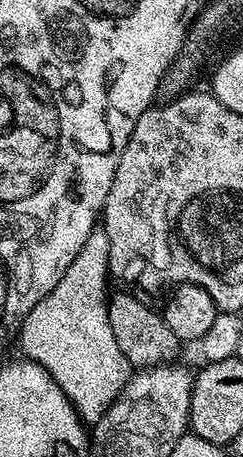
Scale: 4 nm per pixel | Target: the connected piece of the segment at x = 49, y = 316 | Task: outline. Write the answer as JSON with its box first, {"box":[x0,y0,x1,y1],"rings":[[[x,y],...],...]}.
{"box":[19,230,131,426],"rings":[[[95,230],[87,238],[83,250],[67,266],[67,274],[59,278],[55,290],[39,301],[25,316],[19,329],[20,355],[34,360],[61,387],[73,403],[77,415],[92,426],[113,405],[113,399],[125,389],[131,365],[119,350],[109,325],[109,305],[105,287],[111,284],[109,243],[104,231]]]}

